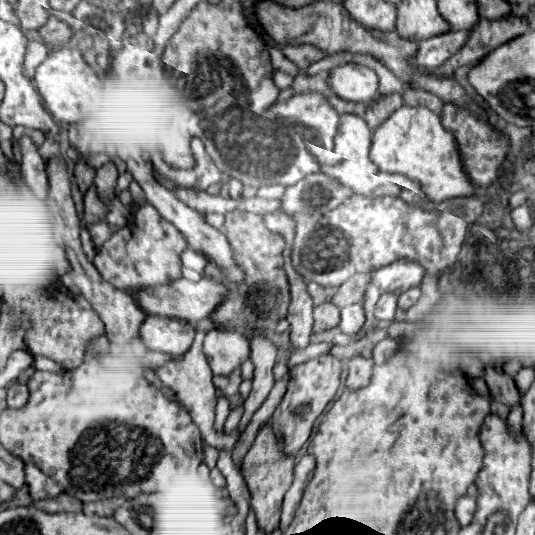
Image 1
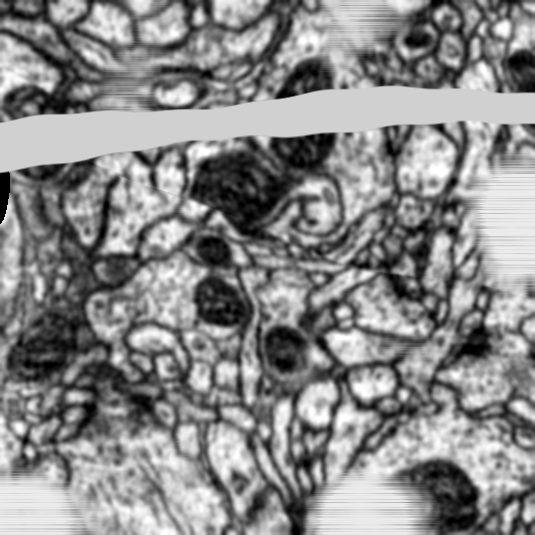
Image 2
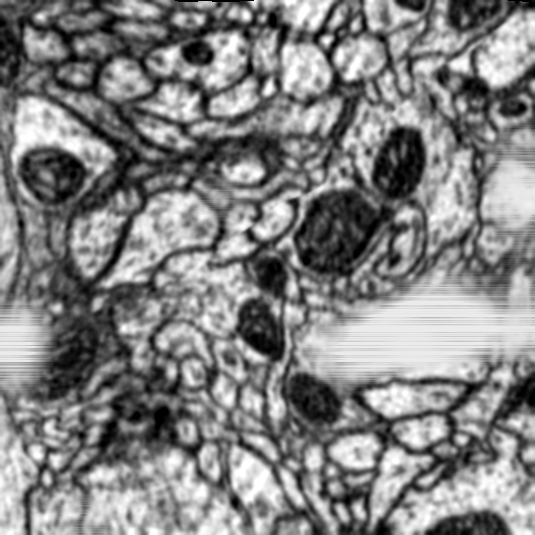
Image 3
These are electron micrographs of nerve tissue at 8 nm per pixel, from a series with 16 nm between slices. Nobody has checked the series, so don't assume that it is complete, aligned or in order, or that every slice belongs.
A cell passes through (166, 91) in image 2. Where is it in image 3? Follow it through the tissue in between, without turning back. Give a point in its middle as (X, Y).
(237, 170)

